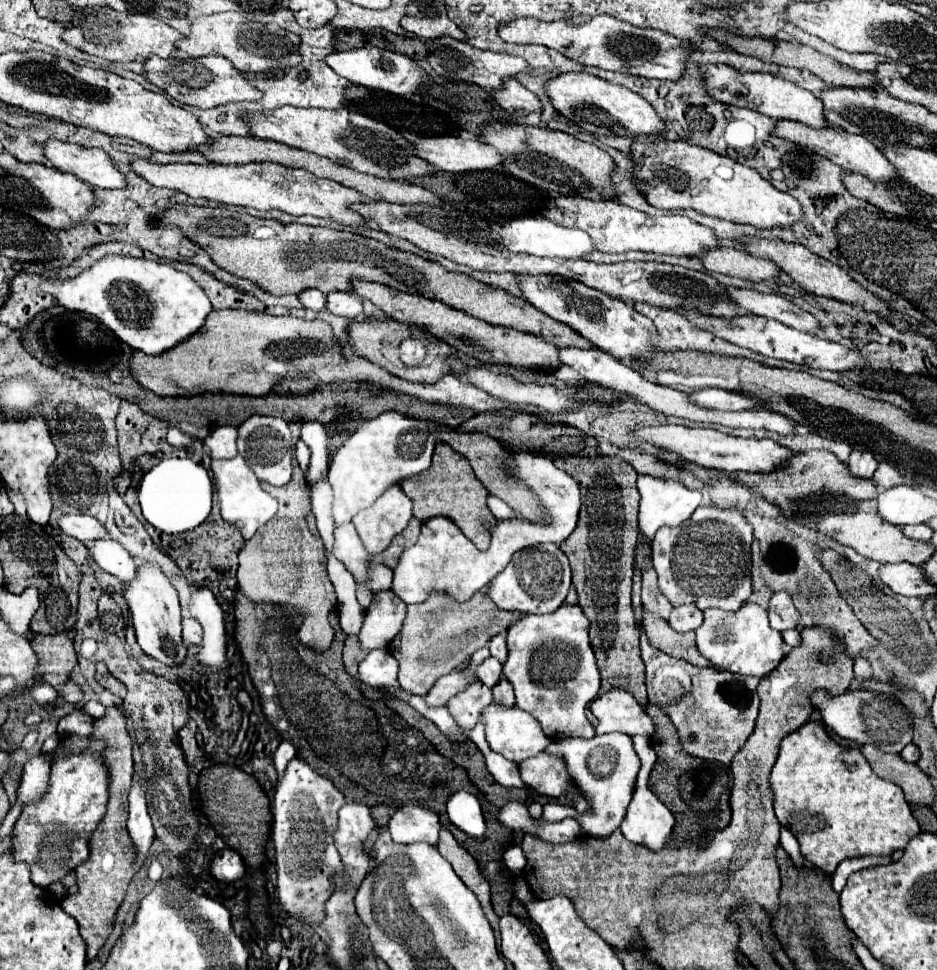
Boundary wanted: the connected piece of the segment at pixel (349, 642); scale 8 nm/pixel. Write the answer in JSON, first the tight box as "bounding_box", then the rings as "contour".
{"bounding_box":[344,637,364,675],"contour":[[[348,637],[344,645],[344,669],[348,675],[358,675],[358,665],[364,657],[364,649],[358,645],[358,637]]]}

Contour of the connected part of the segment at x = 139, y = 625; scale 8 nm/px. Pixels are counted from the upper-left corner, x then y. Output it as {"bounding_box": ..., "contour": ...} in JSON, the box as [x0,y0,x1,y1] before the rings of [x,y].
{"bounding_box":[124,563,186,665],"contour":[[[144,563],[138,567],[136,579],[124,589],[124,599],[132,611],[132,621],[136,627],[136,637],[142,651],[164,665],[182,665],[186,659],[186,645],[182,643],[182,615],[178,593],[154,563]]]}

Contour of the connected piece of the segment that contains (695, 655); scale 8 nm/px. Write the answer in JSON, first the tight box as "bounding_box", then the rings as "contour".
{"bounding_box":[642,611,712,667],"contour":[[[644,611],[644,619],[642,619],[642,629],[648,635],[648,641],[664,651],[670,657],[676,659],[684,659],[696,667],[712,667],[712,663],[708,663],[706,657],[700,655],[700,651],[696,649],[696,637],[694,633],[678,633],[674,631],[664,619],[650,615]]]}

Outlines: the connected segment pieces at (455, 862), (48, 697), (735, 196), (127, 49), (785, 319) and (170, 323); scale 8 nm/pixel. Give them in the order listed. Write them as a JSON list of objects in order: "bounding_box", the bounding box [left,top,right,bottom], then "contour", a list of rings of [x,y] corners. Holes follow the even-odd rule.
[{"bounding_box":[438,829,500,929],"contour":[[[448,829],[440,831],[440,843],[438,843],[438,851],[450,861],[450,865],[454,867],[456,875],[468,885],[468,889],[472,889],[484,909],[484,915],[488,917],[490,925],[496,929],[500,917],[494,913],[492,905],[490,905],[490,885],[488,881],[480,875],[478,865],[474,861],[472,855],[468,855],[454,839],[454,835]]]},{"bounding_box":[28,683,58,703],"contour":[[[38,683],[38,685],[32,685],[32,687],[28,689],[28,693],[32,695],[32,699],[34,699],[36,703],[54,703],[54,701],[58,699],[56,691],[54,691],[48,683]]]},{"bounding_box":[630,141,802,229],"contour":[[[654,141],[632,143],[630,159],[634,165],[634,179],[638,191],[652,207],[678,211],[696,209],[704,215],[722,217],[734,223],[748,223],[758,229],[764,227],[792,227],[802,217],[800,203],[772,187],[760,177],[756,169],[740,165],[714,151],[690,145],[686,141]]]},{"bounding_box":[62,7,182,61],"contour":[[[86,7],[78,9],[72,17],[72,23],[64,29],[62,39],[90,55],[98,55],[108,61],[144,61],[152,53],[158,57],[170,57],[176,47],[174,43],[182,37],[180,31],[172,29],[164,21],[142,15],[142,13],[118,13],[110,7]],[[74,23],[74,25],[72,25]]]},{"bounding_box":[726,287,822,335],"contour":[[[726,287],[726,295],[730,295],[730,301],[734,301],[742,311],[762,315],[768,319],[776,319],[788,327],[794,327],[804,333],[822,335],[822,327],[818,325],[816,317],[808,311],[792,305],[788,299],[780,295],[766,295],[758,293],[754,289],[738,289],[738,287]]]},{"bounding_box":[40,255,212,355],"contour":[[[106,255],[74,279],[46,279],[40,289],[52,293],[58,299],[58,303],[70,311],[80,311],[98,317],[106,327],[110,327],[110,331],[116,333],[118,339],[128,343],[132,349],[140,349],[148,355],[160,355],[178,345],[180,341],[188,339],[190,335],[194,335],[212,311],[206,293],[188,273],[176,271],[168,263],[122,255]]]}]

